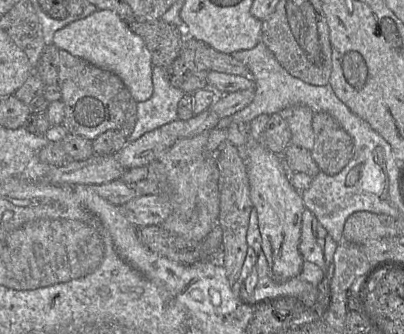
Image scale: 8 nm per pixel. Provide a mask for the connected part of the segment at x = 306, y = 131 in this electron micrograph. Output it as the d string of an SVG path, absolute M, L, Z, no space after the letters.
M296 105L279 112L287 121L291 132L290 142L311 151L314 146L312 120L314 112L304 105Z

